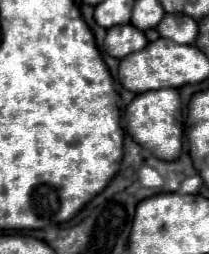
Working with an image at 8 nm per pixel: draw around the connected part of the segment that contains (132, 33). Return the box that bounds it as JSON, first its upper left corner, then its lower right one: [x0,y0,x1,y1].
[105,25,147,57]

